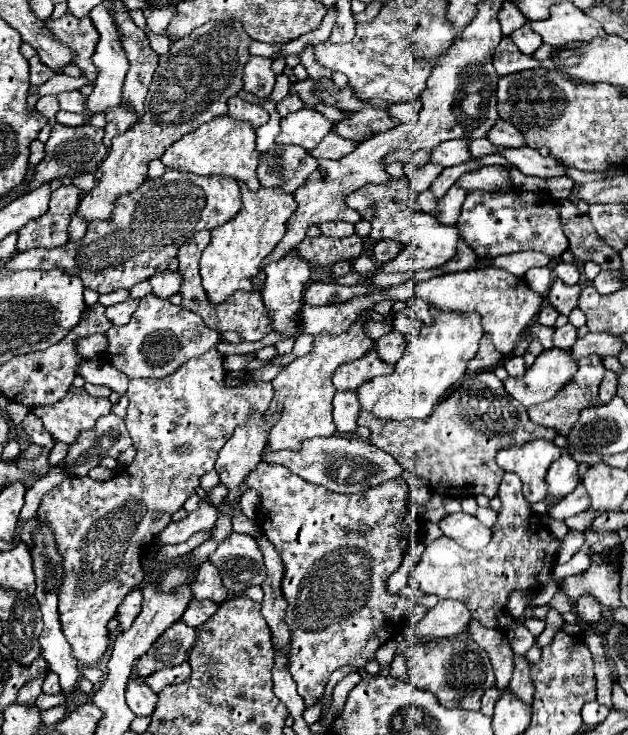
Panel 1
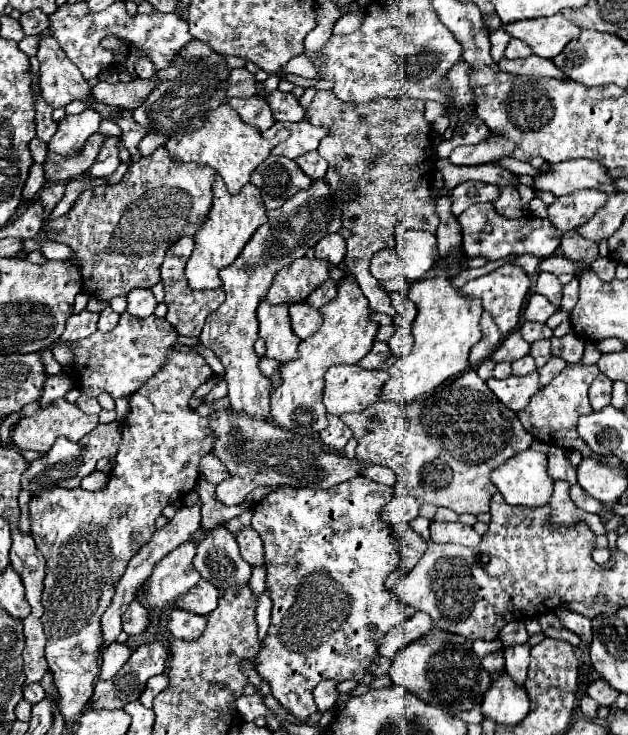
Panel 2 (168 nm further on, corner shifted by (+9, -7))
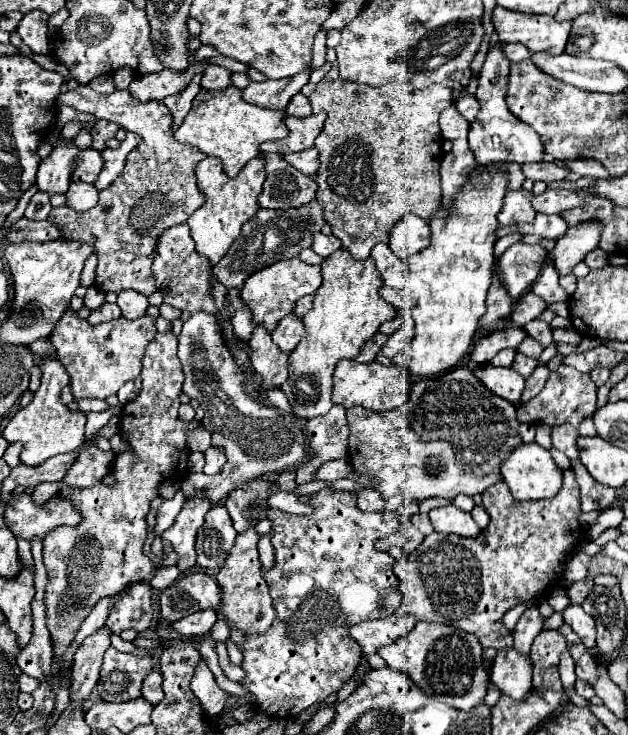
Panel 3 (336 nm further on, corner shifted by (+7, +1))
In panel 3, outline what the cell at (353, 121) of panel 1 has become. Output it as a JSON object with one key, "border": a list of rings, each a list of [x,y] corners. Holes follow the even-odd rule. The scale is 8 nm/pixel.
{"border":[[[337,64],[325,74],[317,84],[315,92],[309,96],[313,112],[327,112],[325,128],[315,140],[319,150],[319,170],[315,182],[319,184],[317,198],[323,202],[323,212],[327,224],[333,228],[343,248],[355,260],[367,260],[375,244],[387,242],[389,232],[397,220],[413,212],[431,220],[431,216],[441,206],[441,186],[439,186],[439,164],[443,160],[443,136],[439,130],[439,114],[451,106],[451,90],[445,86],[431,86],[417,90],[407,84],[389,86],[367,86],[367,84],[343,84],[337,74]]]}

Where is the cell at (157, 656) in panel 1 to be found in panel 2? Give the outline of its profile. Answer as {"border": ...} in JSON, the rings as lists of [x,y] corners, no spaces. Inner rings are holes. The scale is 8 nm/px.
{"border":[[[151,642],[151,644],[145,644],[145,646],[139,646],[113,678],[97,680],[95,692],[89,700],[89,706],[91,708],[103,708],[103,710],[115,710],[115,708],[123,708],[125,704],[133,702],[133,700],[139,700],[141,692],[145,690],[147,680],[155,674],[165,672],[167,658],[169,658],[169,644],[167,642]]]}

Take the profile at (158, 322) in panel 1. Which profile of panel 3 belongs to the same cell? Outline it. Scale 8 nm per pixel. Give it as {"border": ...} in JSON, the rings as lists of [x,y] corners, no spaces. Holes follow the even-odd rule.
{"border":[[[69,308],[67,314],[59,320],[59,326],[51,332],[51,342],[57,350],[57,360],[65,366],[71,378],[71,390],[75,400],[79,398],[101,398],[115,394],[127,380],[133,380],[141,374],[141,360],[145,348],[155,338],[155,318],[143,316],[139,320],[117,318],[99,326],[91,326],[87,320],[75,316]]]}

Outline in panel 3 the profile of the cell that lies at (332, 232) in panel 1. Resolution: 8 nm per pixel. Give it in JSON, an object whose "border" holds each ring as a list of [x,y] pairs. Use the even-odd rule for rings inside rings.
{"border":[[[319,232],[319,234],[315,234],[315,238],[313,238],[313,246],[311,246],[319,256],[331,256],[335,250],[339,250],[341,248],[341,240],[339,238],[335,238],[333,234],[329,234],[329,236],[325,236],[323,232]]]}

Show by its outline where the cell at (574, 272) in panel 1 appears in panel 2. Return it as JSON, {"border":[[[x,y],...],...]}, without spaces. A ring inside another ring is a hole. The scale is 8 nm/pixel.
{"border":[[[541,272],[539,274],[539,278],[537,278],[537,284],[535,284],[535,292],[537,294],[543,294],[553,306],[557,306],[559,308],[559,304],[561,304],[561,290],[563,290],[563,286],[561,286],[561,282],[557,280],[557,276],[553,276],[553,274],[549,274],[549,272]]]}

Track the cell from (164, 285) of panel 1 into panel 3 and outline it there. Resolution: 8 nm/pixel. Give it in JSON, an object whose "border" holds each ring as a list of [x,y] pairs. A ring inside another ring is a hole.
{"border":[[[121,290],[117,298],[117,306],[121,308],[121,314],[127,320],[137,320],[145,316],[149,302],[147,302],[147,296],[139,294],[137,290]]]}

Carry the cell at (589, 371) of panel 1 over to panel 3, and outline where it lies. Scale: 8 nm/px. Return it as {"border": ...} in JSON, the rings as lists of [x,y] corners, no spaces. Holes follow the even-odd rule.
{"border":[[[559,366],[547,380],[545,388],[531,400],[521,402],[517,406],[517,418],[519,422],[525,424],[545,424],[545,426],[561,426],[561,424],[571,424],[575,428],[579,428],[579,424],[593,416],[593,412],[597,410],[597,386],[593,384],[589,374],[583,374],[579,370],[575,370],[573,366]]]}

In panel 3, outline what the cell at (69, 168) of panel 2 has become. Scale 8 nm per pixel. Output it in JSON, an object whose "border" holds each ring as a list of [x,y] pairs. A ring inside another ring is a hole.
{"border":[[[97,120],[93,126],[93,148],[95,150],[103,150],[107,148],[107,140],[115,138],[115,132],[119,130],[119,126],[115,122],[107,122],[107,120]]]}

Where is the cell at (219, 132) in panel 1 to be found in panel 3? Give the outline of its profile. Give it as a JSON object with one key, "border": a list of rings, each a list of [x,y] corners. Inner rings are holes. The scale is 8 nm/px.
{"border":[[[229,86],[227,90],[221,92],[201,90],[193,100],[193,108],[189,110],[183,124],[173,136],[181,144],[195,146],[203,154],[219,158],[223,162],[225,174],[235,178],[251,158],[259,156],[261,142],[279,140],[287,136],[287,126],[283,126],[283,116],[285,114],[279,110],[267,110],[243,102],[241,90],[235,86]]]}

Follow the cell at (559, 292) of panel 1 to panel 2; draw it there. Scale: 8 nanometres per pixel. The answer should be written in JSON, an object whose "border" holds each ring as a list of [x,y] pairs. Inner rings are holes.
{"border":[[[531,294],[527,300],[527,308],[523,312],[523,318],[529,322],[541,322],[543,324],[543,322],[547,322],[547,318],[551,314],[555,314],[555,310],[557,308],[547,298],[543,298],[541,294]]]}

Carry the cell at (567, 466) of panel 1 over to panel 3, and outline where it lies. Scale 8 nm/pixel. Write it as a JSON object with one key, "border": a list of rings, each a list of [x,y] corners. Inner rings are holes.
{"border":[[[557,426],[557,428],[553,428],[551,438],[553,438],[553,446],[557,450],[561,450],[563,454],[567,454],[569,460],[579,458],[579,452],[577,452],[577,446],[575,446],[575,442],[579,438],[579,432],[573,426]]]}

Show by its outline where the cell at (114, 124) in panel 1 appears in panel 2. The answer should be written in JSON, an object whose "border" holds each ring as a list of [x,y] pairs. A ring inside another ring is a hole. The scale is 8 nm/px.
{"border":[[[115,136],[107,138],[107,142],[105,142],[105,146],[101,148],[101,152],[99,152],[99,156],[97,156],[97,160],[95,160],[95,164],[85,172],[87,176],[91,176],[91,178],[103,178],[103,176],[111,176],[111,174],[117,170],[117,166],[121,164],[121,162],[119,162],[117,142],[119,142],[119,138],[115,138]]]}

